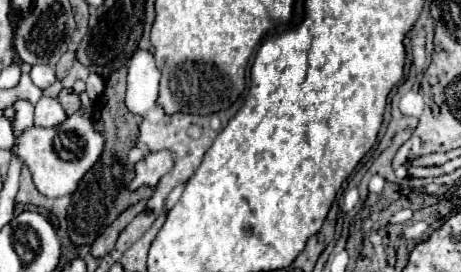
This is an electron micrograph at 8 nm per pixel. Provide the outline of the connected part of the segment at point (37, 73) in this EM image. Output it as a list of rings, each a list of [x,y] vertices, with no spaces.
[[[33,65],[29,75],[31,75],[31,81],[41,89],[47,89],[49,85],[53,85],[57,81],[55,79],[55,69],[49,67],[49,65]]]

